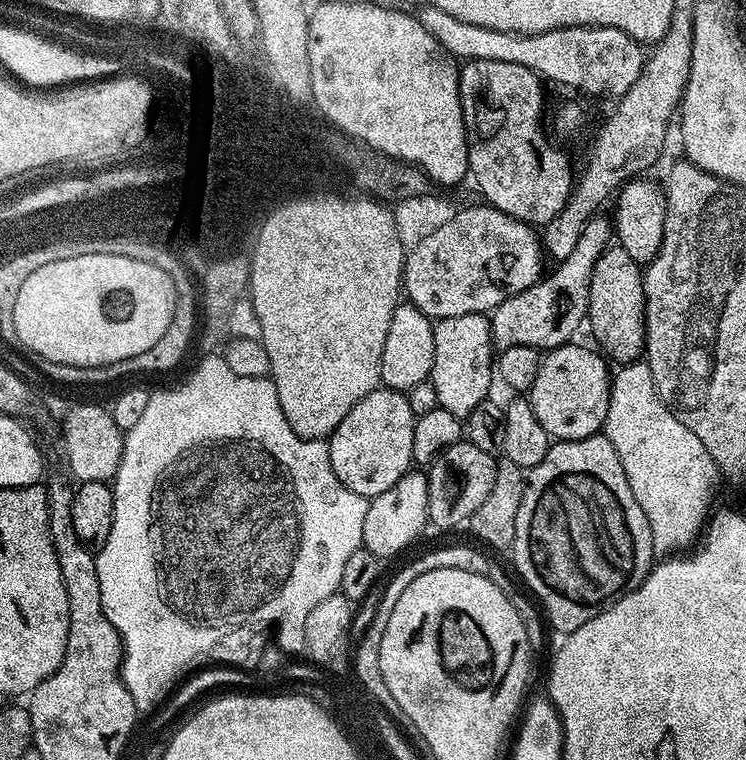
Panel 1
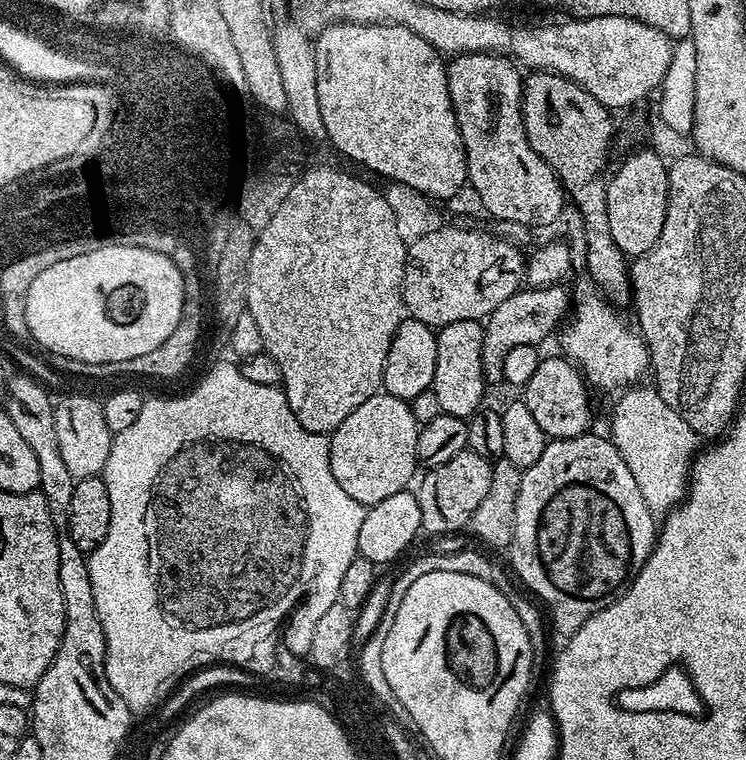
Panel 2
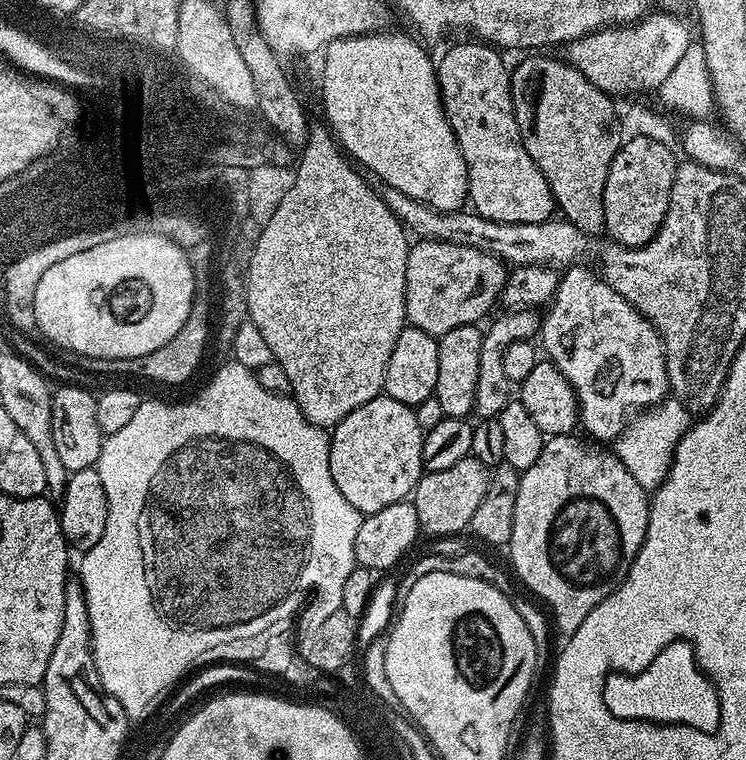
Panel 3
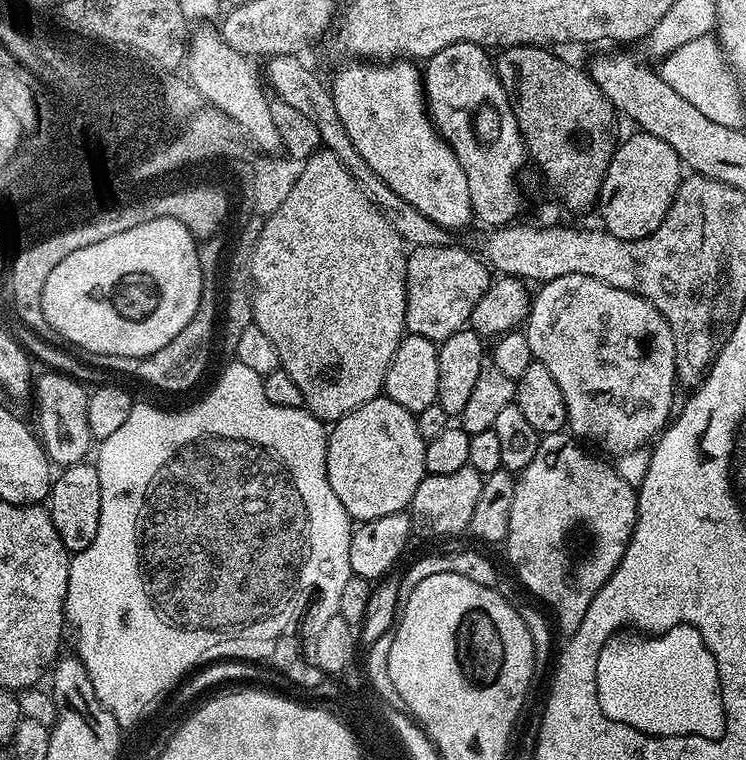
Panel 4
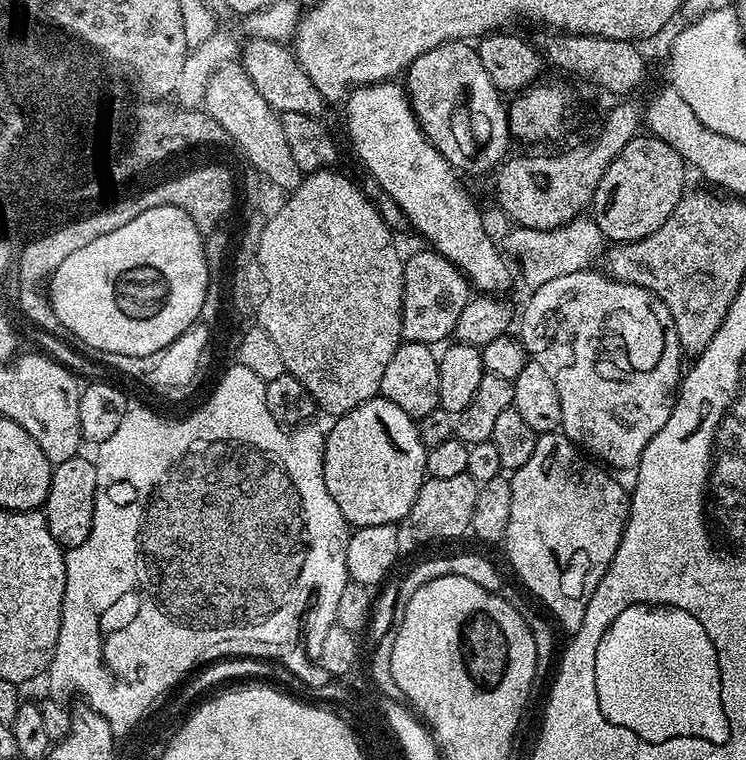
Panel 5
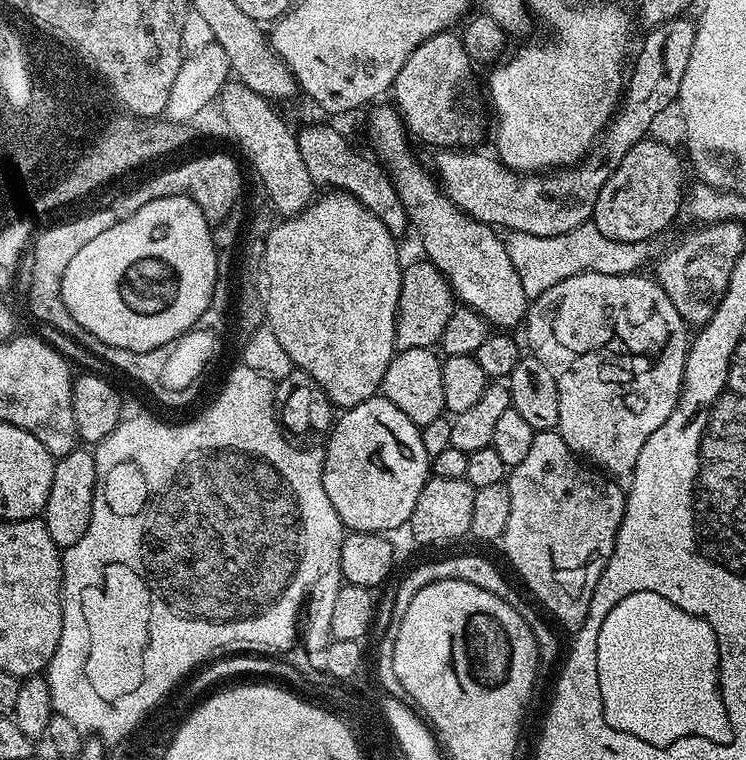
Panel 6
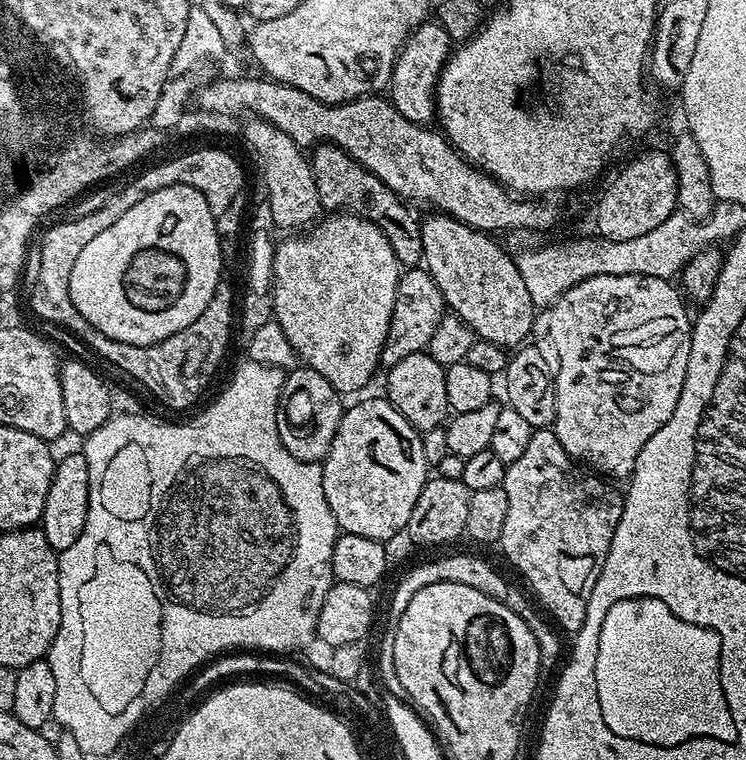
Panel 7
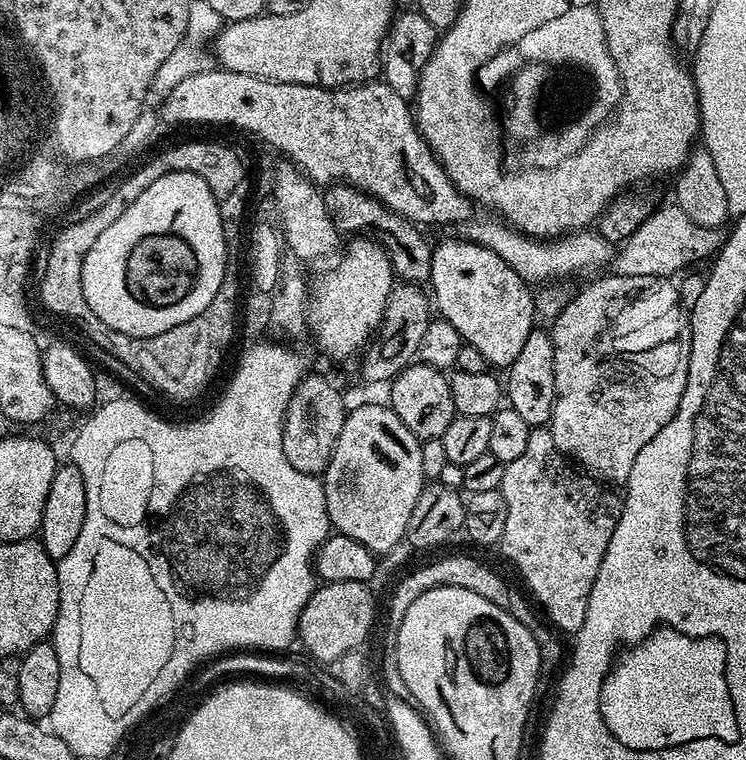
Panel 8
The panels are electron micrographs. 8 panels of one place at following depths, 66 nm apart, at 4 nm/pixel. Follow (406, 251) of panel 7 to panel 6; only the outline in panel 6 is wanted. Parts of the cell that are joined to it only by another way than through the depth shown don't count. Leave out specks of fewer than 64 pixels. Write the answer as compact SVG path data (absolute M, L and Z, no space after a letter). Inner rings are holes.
M328 124L306 125L296 132L296 141L298 154L302 154L302 163L317 189L348 192L358 202L362 202L370 214L378 217L382 226L386 226L386 230L390 230L394 237L403 237L403 232L409 231L406 210L383 167L371 155L363 156L342 133L335 132Z

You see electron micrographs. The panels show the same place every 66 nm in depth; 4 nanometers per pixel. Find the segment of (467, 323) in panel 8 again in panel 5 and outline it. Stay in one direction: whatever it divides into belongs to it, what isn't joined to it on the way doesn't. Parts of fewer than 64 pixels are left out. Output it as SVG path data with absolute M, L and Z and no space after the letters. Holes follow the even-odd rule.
M396 82L356 86L348 93L344 106L344 112L348 115L348 136L352 139L352 148L356 151L357 158L368 167L369 174L376 179L375 187L390 194L390 198L394 198L394 202L402 206L405 221L409 225L413 224L428 239L427 247L442 254L455 268L459 268L477 293L504 294L512 284L509 261L501 245L492 241L492 236L484 225L484 216L480 213L479 206L472 201L471 194L464 189L457 169L453 168L445 156L438 154L438 150L421 130L412 104L408 101L407 91L401 85L399 88Z

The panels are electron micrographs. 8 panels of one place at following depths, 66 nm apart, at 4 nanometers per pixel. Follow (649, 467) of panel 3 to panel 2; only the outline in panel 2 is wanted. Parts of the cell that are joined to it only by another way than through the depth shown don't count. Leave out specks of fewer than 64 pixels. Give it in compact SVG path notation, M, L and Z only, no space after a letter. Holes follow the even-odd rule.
M629 386L615 397L610 439L622 454L622 462L630 466L630 474L634 474L638 490L642 490L646 506L653 514L667 514L687 493L698 437L678 413L666 406L655 387L640 387L644 386Z

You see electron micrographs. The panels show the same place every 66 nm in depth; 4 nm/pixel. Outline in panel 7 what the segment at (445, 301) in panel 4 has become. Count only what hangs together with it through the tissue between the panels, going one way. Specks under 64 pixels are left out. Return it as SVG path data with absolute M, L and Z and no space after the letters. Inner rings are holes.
M420 266L405 267L400 274L398 290L394 298L394 310L390 318L390 330L386 334L386 342L380 355L381 365L391 366L402 362L406 354L425 351L430 337L438 327L438 322L445 314L444 295L442 290L438 290L432 275Z

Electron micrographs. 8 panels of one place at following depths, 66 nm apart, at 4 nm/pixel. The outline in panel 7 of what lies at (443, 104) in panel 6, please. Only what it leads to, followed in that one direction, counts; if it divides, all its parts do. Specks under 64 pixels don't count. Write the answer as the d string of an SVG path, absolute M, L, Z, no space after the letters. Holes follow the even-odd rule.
M438 22L420 24L408 35L407 42L400 47L390 81L390 99L402 118L425 126L433 123L436 116L436 84L453 51L454 41Z

